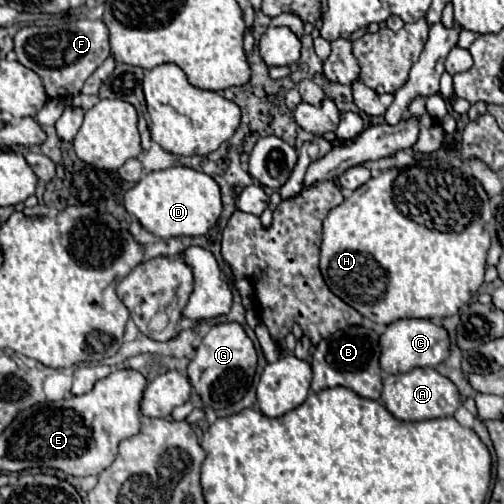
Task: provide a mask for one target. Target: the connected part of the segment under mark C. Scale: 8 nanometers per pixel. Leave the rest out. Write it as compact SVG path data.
M396 320L380 336L380 368L384 374L402 374L420 366L438 366L448 356L448 334L432 320Z

